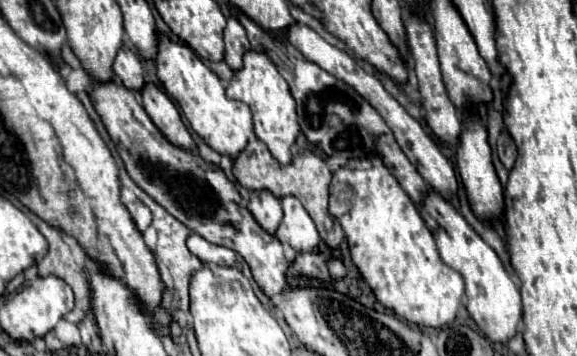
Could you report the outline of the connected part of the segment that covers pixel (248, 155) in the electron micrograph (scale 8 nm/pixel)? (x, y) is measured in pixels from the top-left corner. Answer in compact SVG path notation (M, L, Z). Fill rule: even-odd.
M251 137L249 139L249 145L245 147L245 151L235 159L235 165L233 165L233 175L237 177L239 185L251 189L251 191L269 191L273 193L275 197L287 197L287 195L293 195L297 197L303 207L307 209L307 213L313 217L315 225L317 225L317 231L321 233L321 239L323 243L329 247L329 249L337 249L343 241L343 229L341 225L337 225L337 221L329 215L329 209L327 209L327 197L329 197L329 183L331 183L331 171L327 167L327 163L313 155L309 149L301 149L301 147L293 147L293 161L289 165L279 165L273 155L269 153L267 145L263 141L259 141L257 137Z

